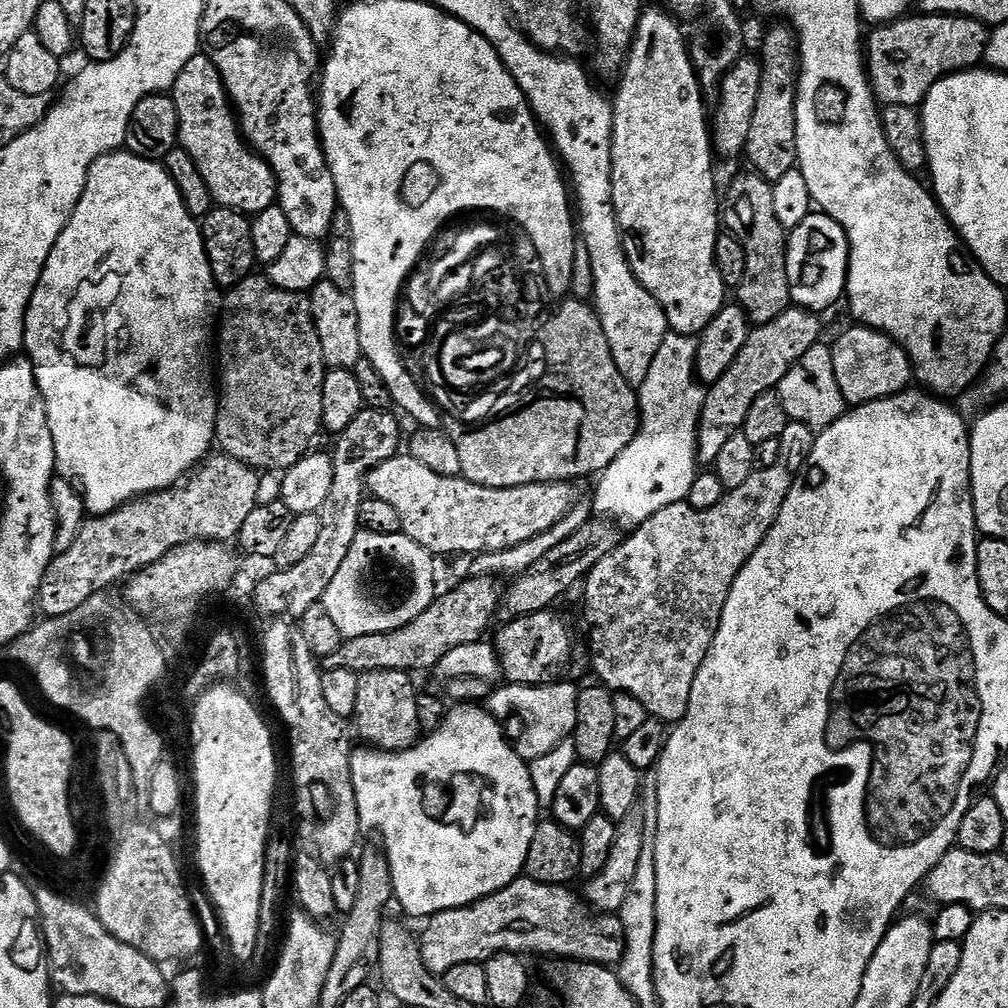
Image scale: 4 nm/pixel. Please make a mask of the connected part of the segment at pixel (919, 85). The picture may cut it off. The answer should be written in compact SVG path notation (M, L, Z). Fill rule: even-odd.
M923 14L909 15L907 18L901 18L893 23L886 24L875 29L872 37L866 40L866 71L869 80L872 81L872 91L875 92L877 101L881 105L897 104L898 106L916 108L923 105L924 99L928 96L928 91L933 88L937 82L946 76L952 76L956 72L966 72L975 69L983 61L984 51L988 45L989 29L980 20L972 20L969 16L926 16Z

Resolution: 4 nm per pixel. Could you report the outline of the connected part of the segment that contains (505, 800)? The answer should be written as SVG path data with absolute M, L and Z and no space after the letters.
M457 703L445 714L444 721L428 737L424 736L423 739L404 751L389 752L388 754L390 759L386 761L386 768L377 775L375 784L372 784L372 788L368 788L368 792L360 792L360 805L356 809L363 813L360 817L361 829L380 828L381 834L384 835L382 851L387 856L390 866L392 895L395 903L397 905L400 903L404 907L406 915L431 918L446 910L465 908L498 890L502 890L518 879L524 872L526 854L530 850L530 842L534 838L534 830L538 823L536 812L539 813L542 807L535 796L529 765L515 752L499 721L475 703Z

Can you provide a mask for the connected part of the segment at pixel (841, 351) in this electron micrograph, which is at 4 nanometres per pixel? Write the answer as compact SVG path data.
M852 326L842 333L831 347L833 356L833 374L837 379L845 405L859 406L875 400L885 400L896 396L913 383L912 360L904 348L890 339L887 333L863 326Z

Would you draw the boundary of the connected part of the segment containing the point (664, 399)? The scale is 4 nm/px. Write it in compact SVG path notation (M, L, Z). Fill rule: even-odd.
M670 332L638 386L639 430L614 460L599 475L592 504L599 517L639 526L658 510L683 503L696 482L698 453L697 426L707 393L695 379L697 339Z

